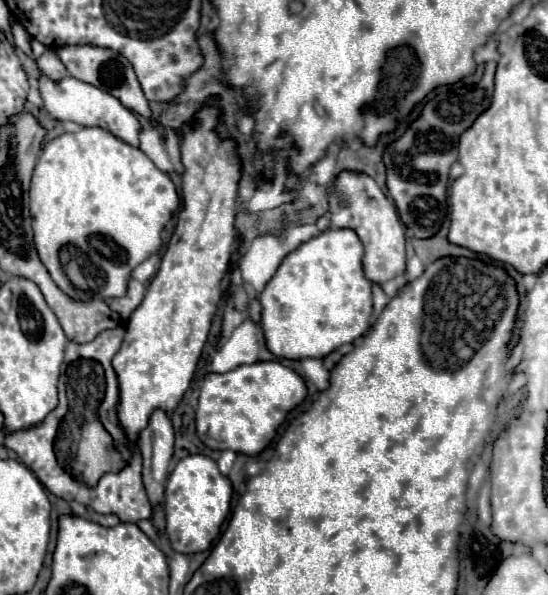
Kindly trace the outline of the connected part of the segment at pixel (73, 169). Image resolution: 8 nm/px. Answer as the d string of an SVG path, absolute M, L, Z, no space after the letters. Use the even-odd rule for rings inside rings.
M83 127L77 133L63 133L53 141L49 141L43 147L39 161L35 165L29 198L30 214L33 217L32 230L35 233L35 247L39 259L47 267L57 287L75 301L91 301L95 297L99 299L123 297L127 293L127 281L131 277L131 271L147 257L159 251L161 231L179 207L179 197L169 175L159 171L141 149L123 143L121 139L117 139L115 135L111 135L101 127ZM69 243L87 253L91 263L105 271L105 279L97 293L81 291L67 279L59 263L59 251Z

